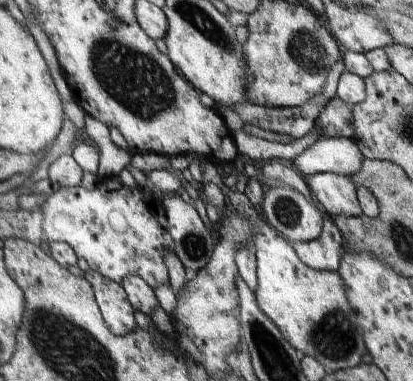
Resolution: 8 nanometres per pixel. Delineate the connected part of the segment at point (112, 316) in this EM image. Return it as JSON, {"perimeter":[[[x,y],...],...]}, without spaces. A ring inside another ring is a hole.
{"perimeter":[[[91,268],[84,276],[91,282],[102,318],[114,334],[125,335],[138,327],[134,318],[136,309],[130,302],[126,289],[119,282],[110,280]]]}

